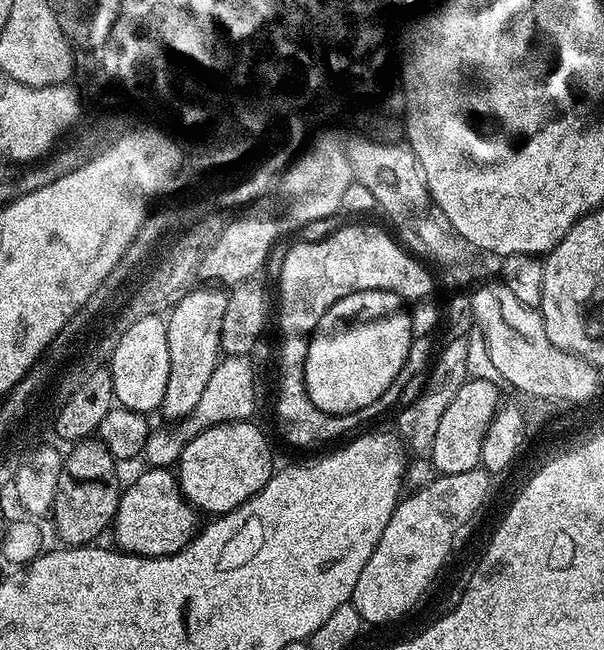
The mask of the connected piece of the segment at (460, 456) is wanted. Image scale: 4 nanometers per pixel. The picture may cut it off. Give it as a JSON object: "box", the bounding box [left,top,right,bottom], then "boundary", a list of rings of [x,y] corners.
{"box":[430,376,502,476],"boundary":[[[484,376],[477,380],[476,377],[469,378],[462,390],[454,394],[450,406],[446,406],[446,414],[442,414],[442,422],[438,422],[438,430],[434,433],[434,442],[430,449],[432,464],[437,468],[437,473],[449,476],[481,467],[483,439],[490,430],[491,420],[502,405],[501,385],[495,379],[492,380],[487,380]]]}

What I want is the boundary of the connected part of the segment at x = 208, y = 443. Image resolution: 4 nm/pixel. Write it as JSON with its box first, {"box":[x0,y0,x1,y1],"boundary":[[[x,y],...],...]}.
{"box":[178,422,274,513],"boundary":[[[252,422],[216,424],[184,447],[178,461],[178,479],[184,497],[193,508],[201,513],[232,512],[266,486],[274,471],[272,452],[267,438],[254,425]]]}

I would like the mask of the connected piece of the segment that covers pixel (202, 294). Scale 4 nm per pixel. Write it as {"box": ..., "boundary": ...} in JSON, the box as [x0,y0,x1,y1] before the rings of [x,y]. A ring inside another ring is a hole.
{"box":[159,286,227,422],"boundary":[[[197,286],[167,313],[170,378],[166,382],[166,394],[162,398],[159,411],[164,412],[168,422],[182,419],[190,414],[190,410],[194,410],[194,406],[198,406],[202,399],[202,390],[206,390],[206,382],[210,382],[210,374],[214,374],[222,359],[220,335],[227,301],[227,291],[216,286]]]}

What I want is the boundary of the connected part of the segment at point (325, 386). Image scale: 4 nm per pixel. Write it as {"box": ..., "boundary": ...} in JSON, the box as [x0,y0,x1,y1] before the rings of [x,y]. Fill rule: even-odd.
{"box":[304,290,413,416],"boundary":[[[366,290],[334,302],[308,341],[304,385],[310,402],[335,416],[362,410],[394,382],[407,361],[413,337],[409,309],[392,292]]]}

